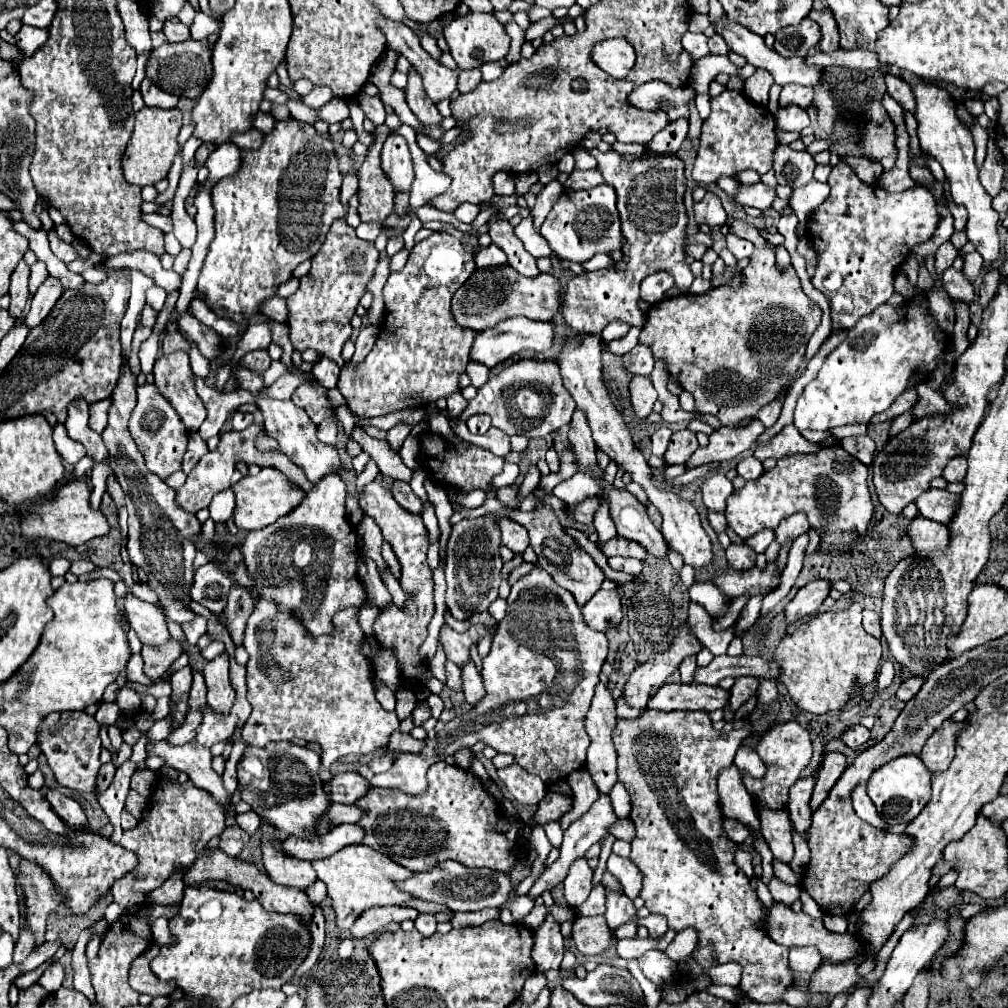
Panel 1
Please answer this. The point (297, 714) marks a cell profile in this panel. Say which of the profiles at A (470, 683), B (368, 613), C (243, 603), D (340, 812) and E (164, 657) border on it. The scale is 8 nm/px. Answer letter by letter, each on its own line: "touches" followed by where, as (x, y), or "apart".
A: apart
B: touches (358, 623)
C: touches (246, 621)
D: apart
E: apart

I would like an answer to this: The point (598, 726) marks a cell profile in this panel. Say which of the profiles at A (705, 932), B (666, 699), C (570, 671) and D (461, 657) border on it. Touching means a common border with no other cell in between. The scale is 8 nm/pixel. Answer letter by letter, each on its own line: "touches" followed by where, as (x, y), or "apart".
A: touches (615, 750)
B: apart
C: touches (584, 723)
D: apart

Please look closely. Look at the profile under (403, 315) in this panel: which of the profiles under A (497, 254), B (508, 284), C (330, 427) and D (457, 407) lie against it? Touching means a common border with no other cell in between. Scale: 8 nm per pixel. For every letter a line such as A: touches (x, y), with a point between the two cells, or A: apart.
A: touches (475, 262)
B: touches (451, 301)
C: apart
D: touches (453, 393)

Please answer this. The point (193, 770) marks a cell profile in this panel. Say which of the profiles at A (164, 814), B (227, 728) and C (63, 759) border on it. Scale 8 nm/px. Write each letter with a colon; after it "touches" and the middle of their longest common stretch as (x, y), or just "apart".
A: touches (210, 793)
B: touches (199, 746)
C: apart

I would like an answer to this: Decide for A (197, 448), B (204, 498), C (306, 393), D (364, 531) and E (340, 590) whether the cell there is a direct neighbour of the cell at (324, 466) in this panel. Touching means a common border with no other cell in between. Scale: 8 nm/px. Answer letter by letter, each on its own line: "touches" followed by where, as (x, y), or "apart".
A: apart
B: touches (296, 465)
C: touches (304, 411)
D: apart
E: touches (326, 476)

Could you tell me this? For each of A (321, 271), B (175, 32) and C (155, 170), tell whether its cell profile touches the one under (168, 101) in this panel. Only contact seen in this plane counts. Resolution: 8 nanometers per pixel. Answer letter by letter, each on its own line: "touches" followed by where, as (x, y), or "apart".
A: apart
B: apart
C: touches (160, 107)

